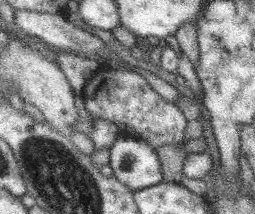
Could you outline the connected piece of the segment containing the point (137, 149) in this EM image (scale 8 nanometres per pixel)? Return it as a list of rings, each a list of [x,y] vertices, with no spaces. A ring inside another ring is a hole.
[[[116,137],[108,148],[108,155],[112,176],[130,191],[153,186],[162,180],[156,151],[144,140]]]

